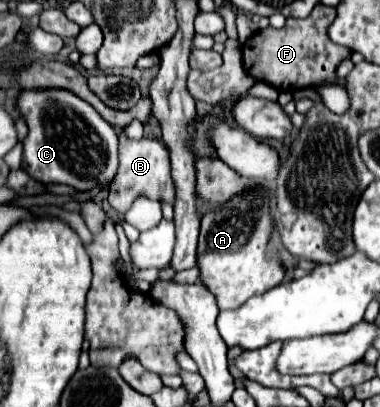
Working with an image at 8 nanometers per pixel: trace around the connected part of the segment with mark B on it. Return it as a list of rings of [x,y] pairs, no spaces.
[[[119,136],[119,170],[109,186],[109,204],[117,212],[125,214],[139,194],[145,194],[151,200],[165,200],[165,202],[173,204],[175,184],[171,180],[169,152],[167,152],[165,144],[161,144],[157,140],[149,140],[149,138],[129,140],[129,138]]]

